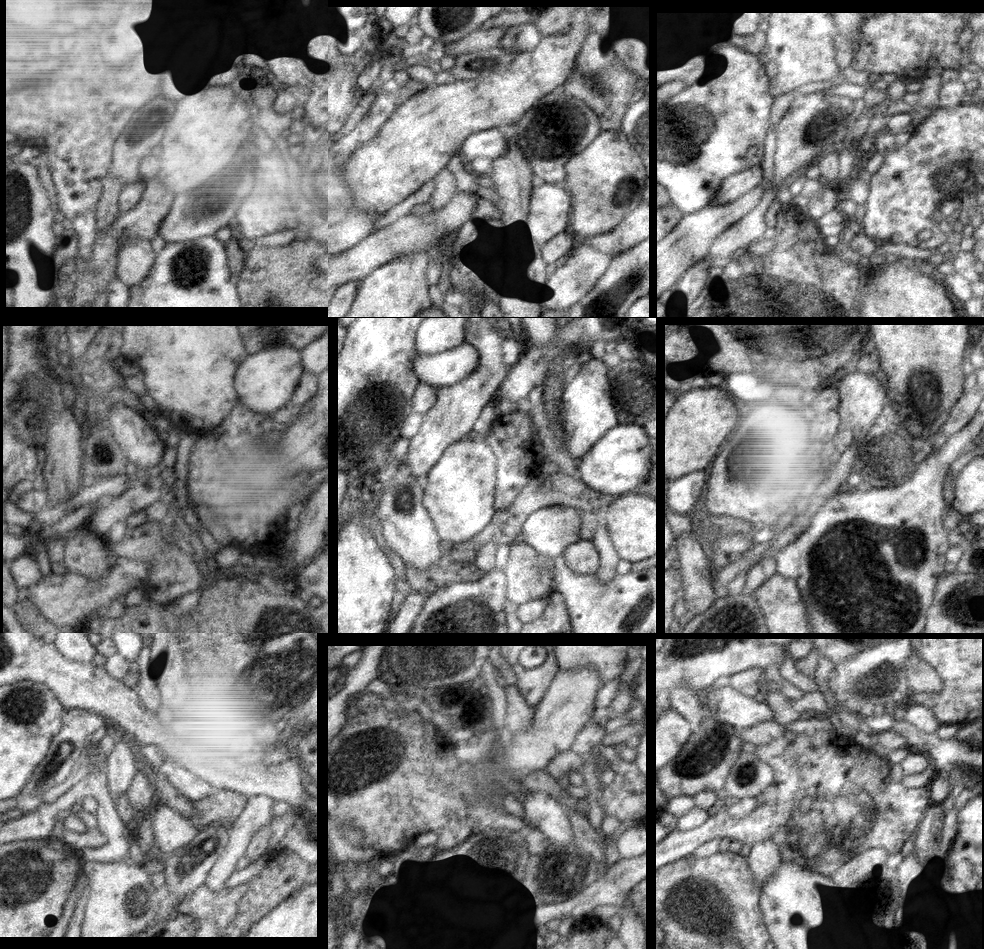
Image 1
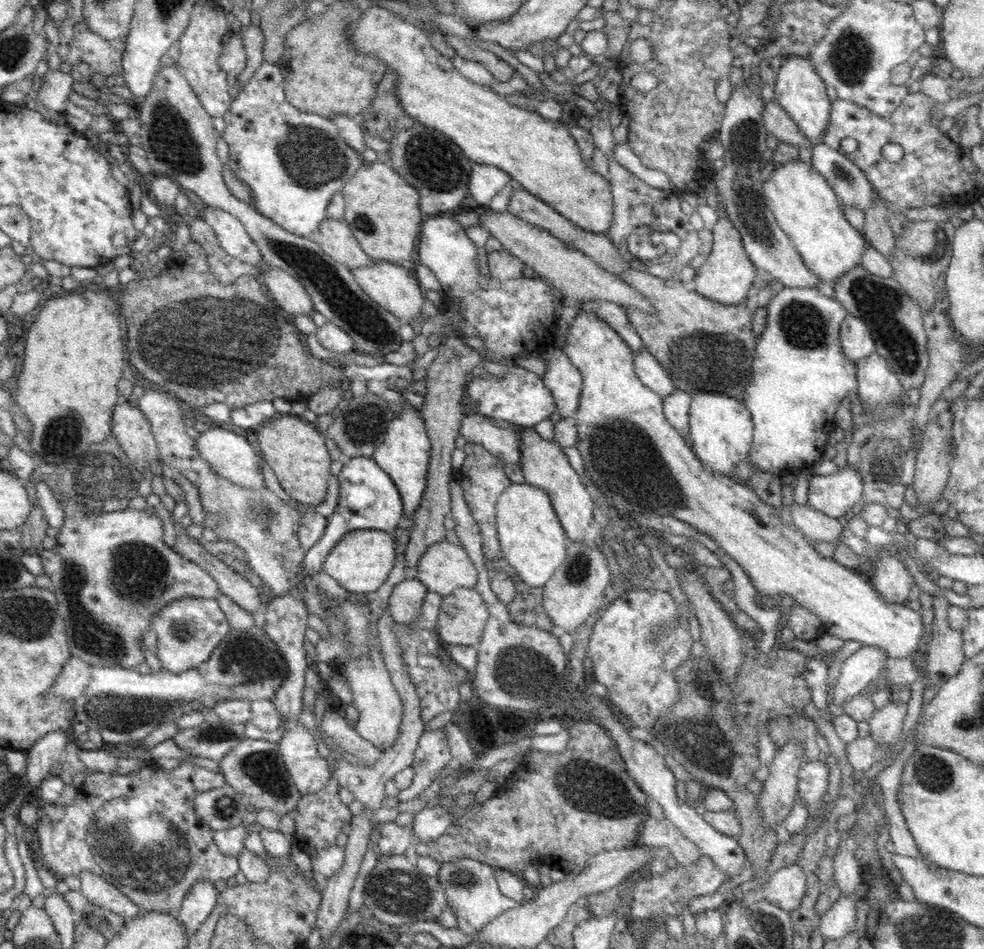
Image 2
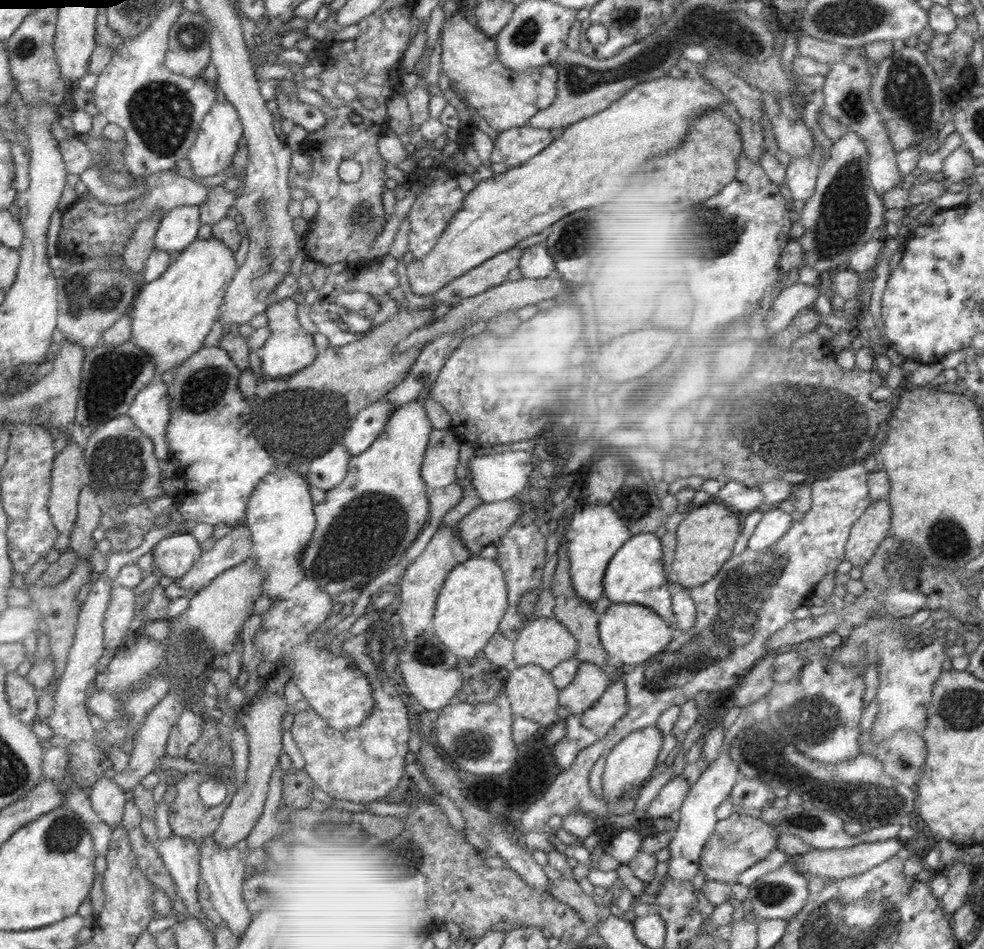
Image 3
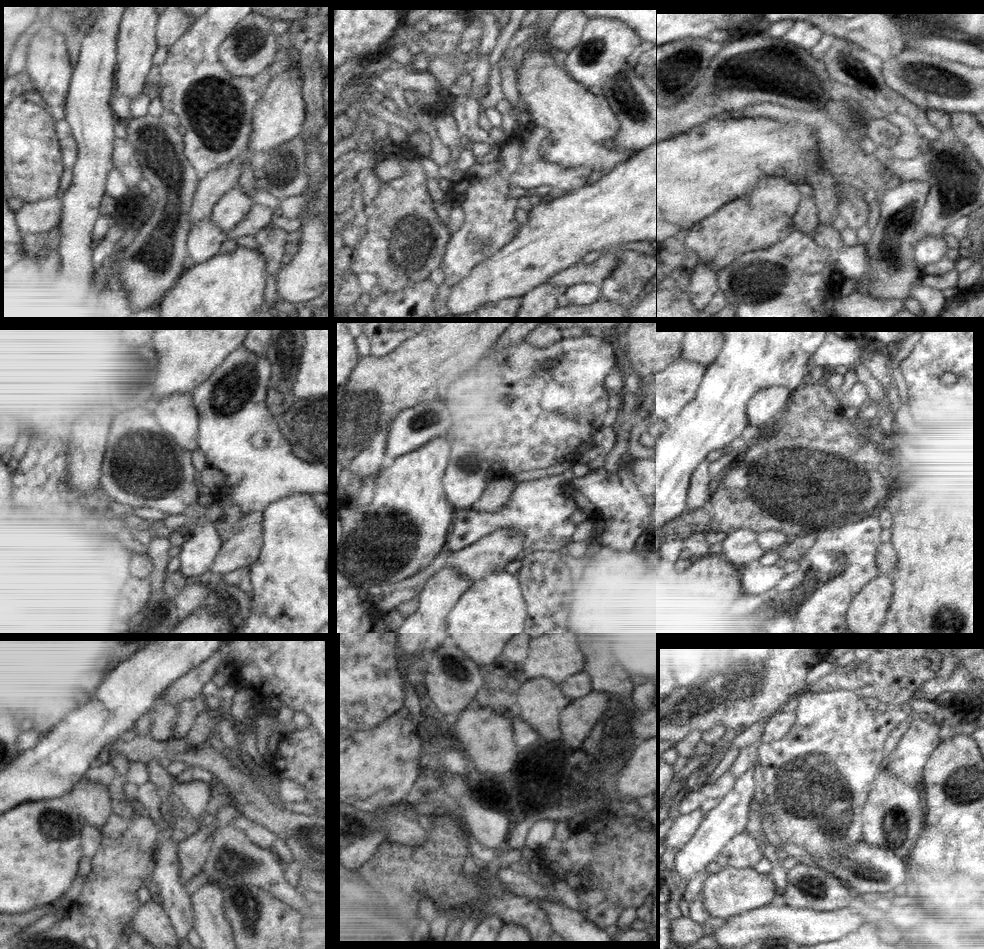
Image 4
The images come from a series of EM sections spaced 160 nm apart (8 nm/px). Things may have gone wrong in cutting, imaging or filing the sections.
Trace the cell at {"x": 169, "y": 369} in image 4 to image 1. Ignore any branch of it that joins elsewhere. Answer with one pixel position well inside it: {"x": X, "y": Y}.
{"x": 209, "y": 125}

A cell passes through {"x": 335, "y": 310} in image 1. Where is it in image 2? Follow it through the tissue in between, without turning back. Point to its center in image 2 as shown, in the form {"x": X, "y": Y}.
{"x": 613, "y": 314}

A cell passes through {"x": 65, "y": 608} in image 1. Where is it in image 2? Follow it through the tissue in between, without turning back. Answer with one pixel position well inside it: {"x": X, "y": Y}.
{"x": 636, "y": 459}

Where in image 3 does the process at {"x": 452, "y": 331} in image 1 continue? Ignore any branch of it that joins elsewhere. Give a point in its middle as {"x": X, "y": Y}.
{"x": 437, "y": 469}

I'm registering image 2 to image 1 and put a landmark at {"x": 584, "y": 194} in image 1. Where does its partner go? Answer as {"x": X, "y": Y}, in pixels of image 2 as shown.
{"x": 401, "y": 224}

